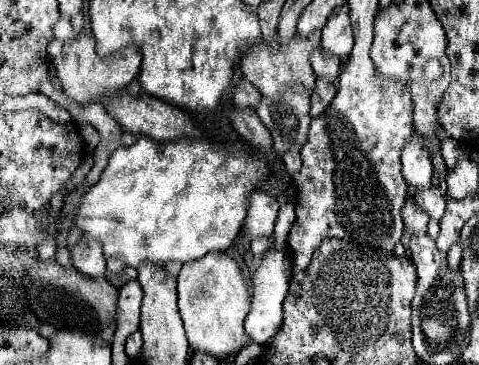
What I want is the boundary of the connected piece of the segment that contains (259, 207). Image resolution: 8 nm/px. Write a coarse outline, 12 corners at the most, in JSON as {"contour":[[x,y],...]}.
{"contour":[[265,191],[251,195],[245,217],[249,239],[273,235],[279,203]]}

